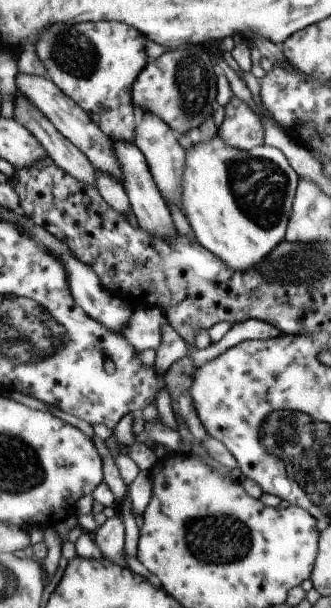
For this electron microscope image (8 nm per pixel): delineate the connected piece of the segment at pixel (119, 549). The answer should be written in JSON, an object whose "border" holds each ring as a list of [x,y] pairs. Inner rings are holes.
{"border":[[[120,515],[107,519],[98,529],[94,544],[105,559],[127,567],[125,559],[125,523]]]}

